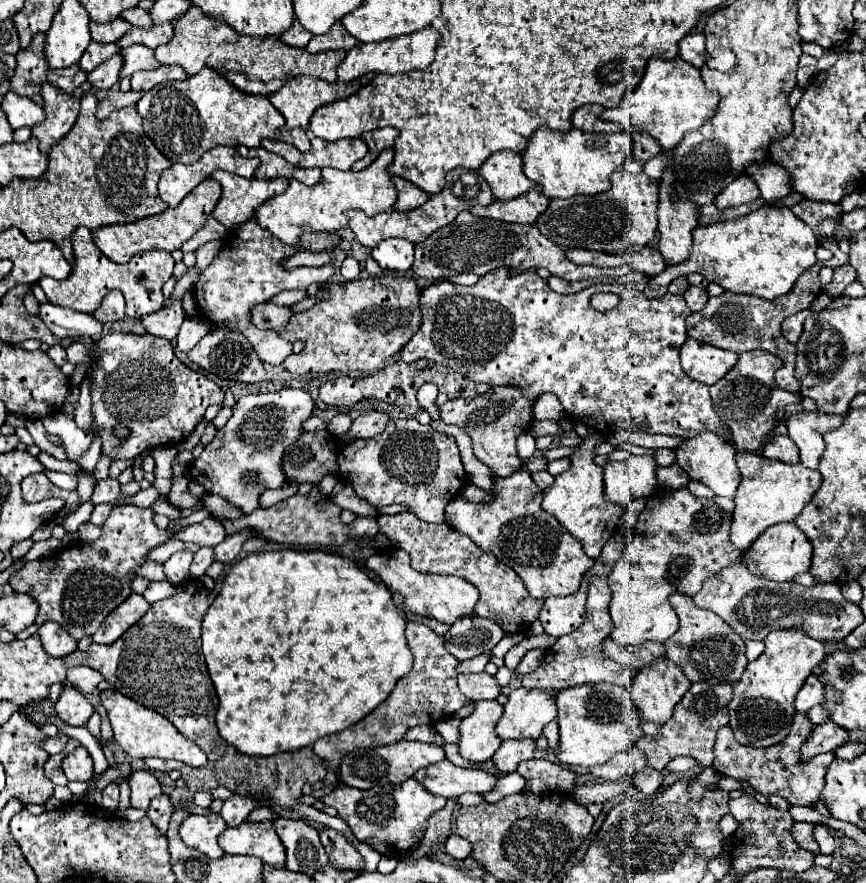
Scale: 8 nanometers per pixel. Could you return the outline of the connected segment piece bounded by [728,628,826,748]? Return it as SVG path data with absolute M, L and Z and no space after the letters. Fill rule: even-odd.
M800 628L774 630L764 638L766 650L754 662L750 662L742 674L742 680L734 688L734 698L728 704L730 728L740 744L746 746L774 746L782 742L794 720L794 696L804 680L812 674L812 668L824 660L826 646L810 638Z

